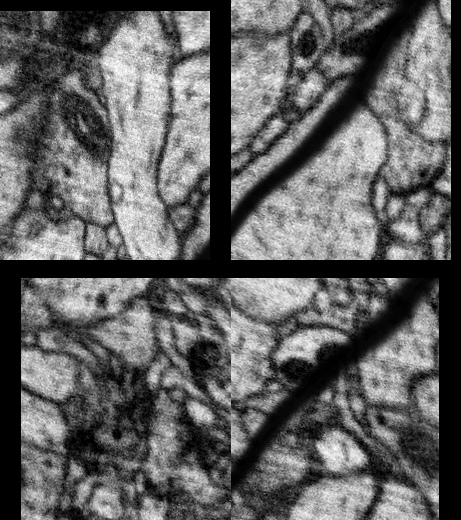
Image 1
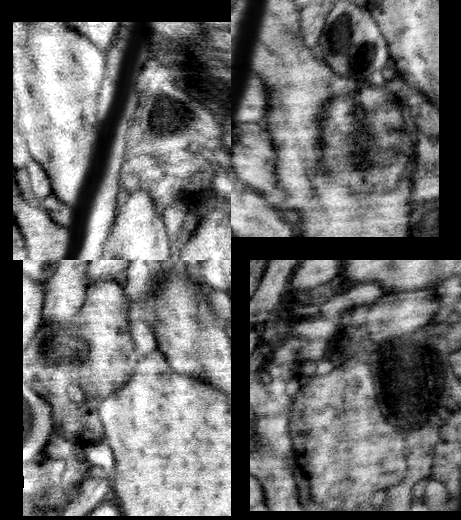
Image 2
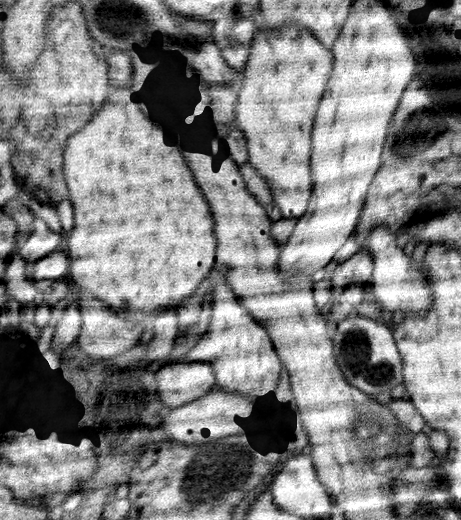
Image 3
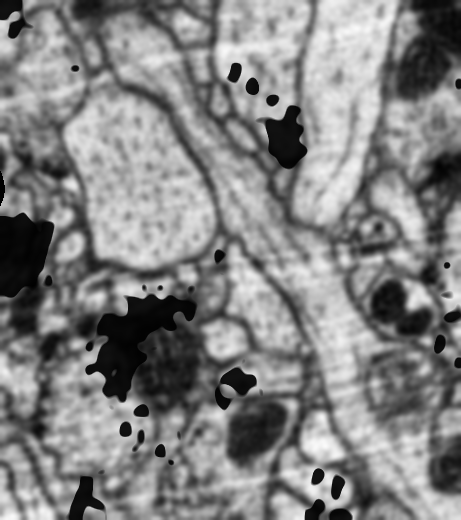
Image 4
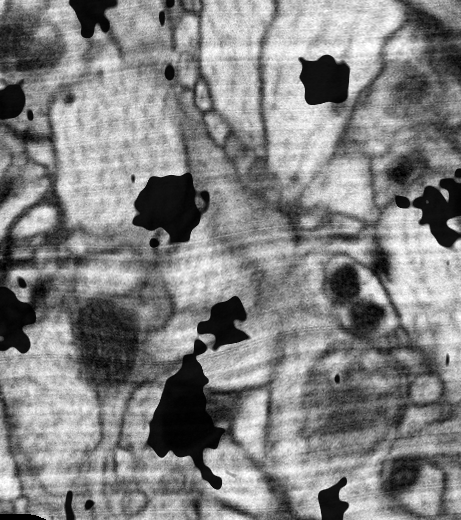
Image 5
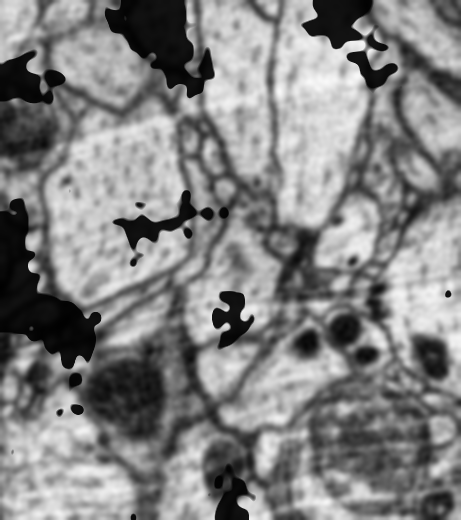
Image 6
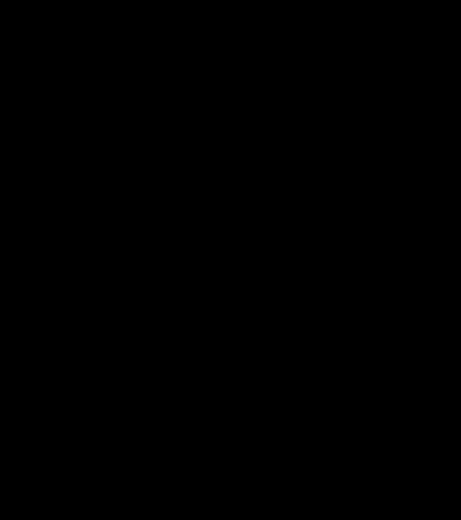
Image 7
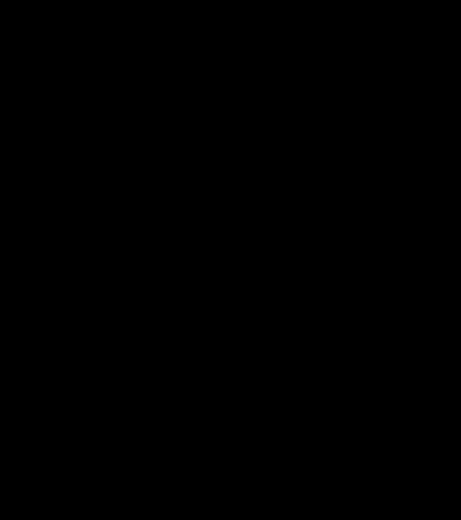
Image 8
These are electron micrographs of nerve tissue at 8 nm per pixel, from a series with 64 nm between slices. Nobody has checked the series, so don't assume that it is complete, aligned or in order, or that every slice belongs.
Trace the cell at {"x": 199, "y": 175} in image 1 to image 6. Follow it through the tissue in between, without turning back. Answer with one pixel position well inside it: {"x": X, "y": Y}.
{"x": 237, "y": 46}

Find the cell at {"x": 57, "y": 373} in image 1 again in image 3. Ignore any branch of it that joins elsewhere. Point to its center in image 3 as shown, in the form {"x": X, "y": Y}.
{"x": 178, "y": 384}

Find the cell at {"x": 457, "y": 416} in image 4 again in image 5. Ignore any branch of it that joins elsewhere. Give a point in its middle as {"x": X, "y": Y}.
{"x": 432, "y": 442}

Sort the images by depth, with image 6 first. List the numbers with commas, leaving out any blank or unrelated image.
6, 5, 2, 4, 3, 1

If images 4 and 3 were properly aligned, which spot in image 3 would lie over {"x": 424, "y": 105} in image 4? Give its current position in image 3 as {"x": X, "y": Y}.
{"x": 417, "y": 159}

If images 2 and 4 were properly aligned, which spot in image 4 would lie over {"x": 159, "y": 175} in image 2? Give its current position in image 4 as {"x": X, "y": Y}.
{"x": 412, "y": 140}

